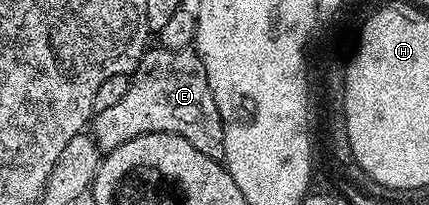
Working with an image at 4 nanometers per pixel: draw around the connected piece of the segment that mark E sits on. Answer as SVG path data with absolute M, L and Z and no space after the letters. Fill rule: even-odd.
M147 49L130 78L128 92L112 108L97 111L92 118L92 137L99 151L109 152L120 148L120 144L128 144L128 140L136 140L136 136L145 134L175 134L192 144L199 152L209 158L224 159L224 124L220 120L220 112L216 108L216 100L212 96L212 88L208 84L208 76L204 72L204 64L193 49L164 50Z

